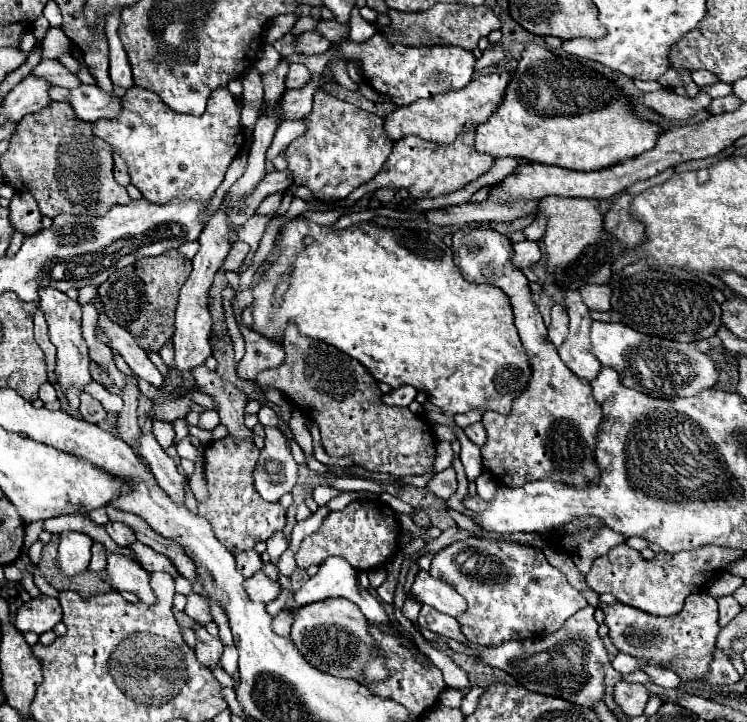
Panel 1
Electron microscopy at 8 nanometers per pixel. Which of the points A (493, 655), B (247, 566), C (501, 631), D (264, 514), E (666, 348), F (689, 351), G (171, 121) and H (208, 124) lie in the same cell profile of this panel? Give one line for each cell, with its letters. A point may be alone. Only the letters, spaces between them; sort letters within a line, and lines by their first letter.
A
B
C
D
E F
G H

